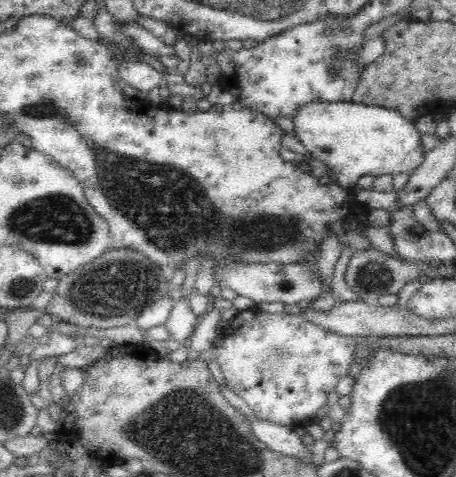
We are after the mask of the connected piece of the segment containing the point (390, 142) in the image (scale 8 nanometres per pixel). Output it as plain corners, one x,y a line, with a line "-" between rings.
311,102
293,116
295,135
318,166
330,170
341,187
353,187
358,178
414,173
423,163
421,136
414,120
397,110
357,102

